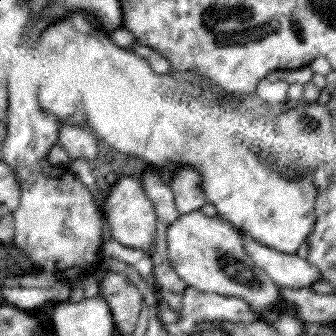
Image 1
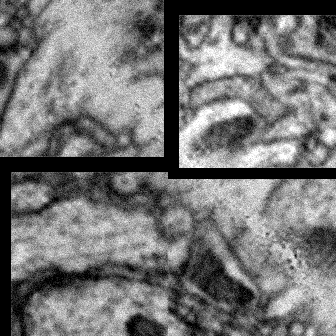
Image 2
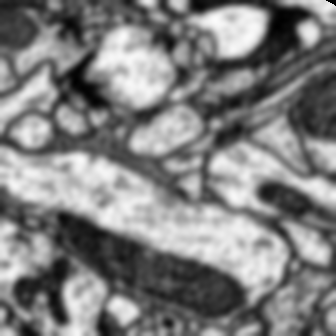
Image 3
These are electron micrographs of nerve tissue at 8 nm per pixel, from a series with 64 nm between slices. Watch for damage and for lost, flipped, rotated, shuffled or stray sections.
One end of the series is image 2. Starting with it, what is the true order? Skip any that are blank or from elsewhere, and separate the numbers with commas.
2, 1, 3

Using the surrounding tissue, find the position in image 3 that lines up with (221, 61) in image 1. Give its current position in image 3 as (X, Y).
(68, 280)

